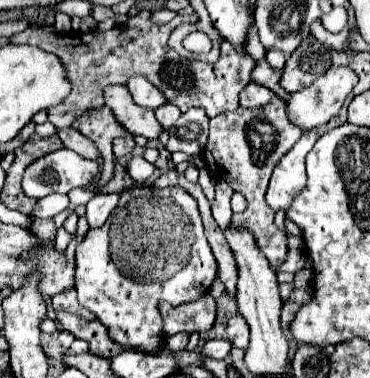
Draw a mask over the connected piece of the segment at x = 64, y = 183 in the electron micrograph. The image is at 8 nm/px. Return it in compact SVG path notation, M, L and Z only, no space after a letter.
M57 150L31 162L23 174L23 194L41 200L47 194L67 194L73 188L81 188L97 174L97 162L85 160L73 150Z

